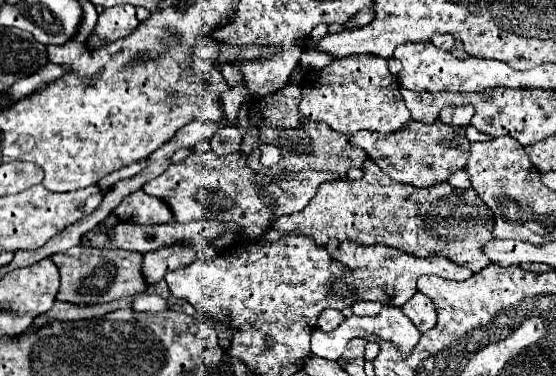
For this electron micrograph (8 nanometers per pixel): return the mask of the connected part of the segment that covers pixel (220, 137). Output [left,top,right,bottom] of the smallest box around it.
[211,127,243,155]

